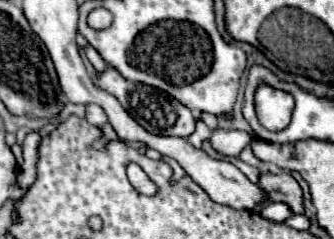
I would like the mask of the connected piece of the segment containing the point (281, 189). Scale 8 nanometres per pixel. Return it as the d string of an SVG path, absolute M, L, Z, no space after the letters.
M261 173L259 175L259 187L265 191L267 203L281 201L287 203L293 213L303 213L301 203L301 187L289 173Z

